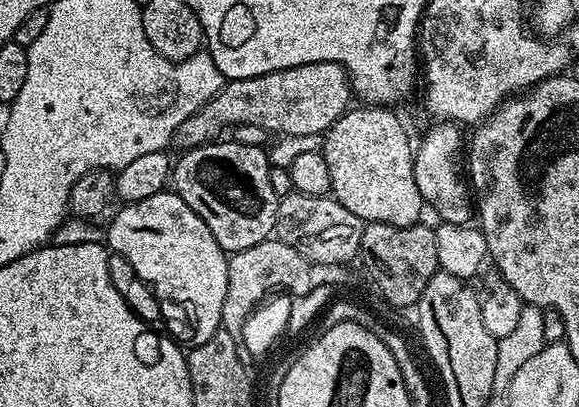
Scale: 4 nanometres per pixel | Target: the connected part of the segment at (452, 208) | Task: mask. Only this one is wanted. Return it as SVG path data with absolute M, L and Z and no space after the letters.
M436 123L433 124L433 129L429 131L428 134L424 137L424 145L417 144L414 149L414 183L418 183L418 191L422 195L422 199L424 200L425 206L429 210L433 209L434 212L437 213L437 218L440 221L445 221L446 223L458 223L459 225L467 225L469 222L473 220L474 217L474 197L470 192L470 181L466 176L466 157L462 152L462 145L460 149L460 133L462 133L461 126L455 123Z

